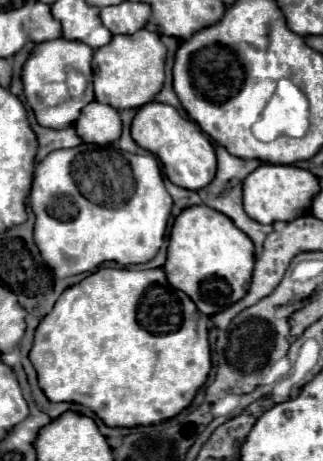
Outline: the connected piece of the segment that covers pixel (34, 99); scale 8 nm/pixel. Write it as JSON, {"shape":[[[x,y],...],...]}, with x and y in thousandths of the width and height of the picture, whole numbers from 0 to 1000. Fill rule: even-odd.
{"shape":[[[204,82],[111,95],[99,121],[74,139],[68,178],[87,226],[99,230],[111,260],[142,278],[223,273],[248,239],[291,217],[285,195],[285,113],[260,91],[217,91]]]}

